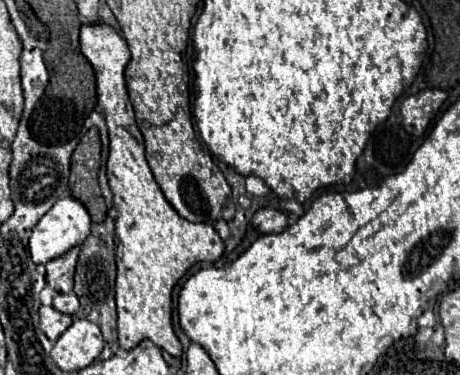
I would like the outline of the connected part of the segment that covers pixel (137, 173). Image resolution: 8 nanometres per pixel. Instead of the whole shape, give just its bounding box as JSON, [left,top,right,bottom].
[80,25,224,357]

